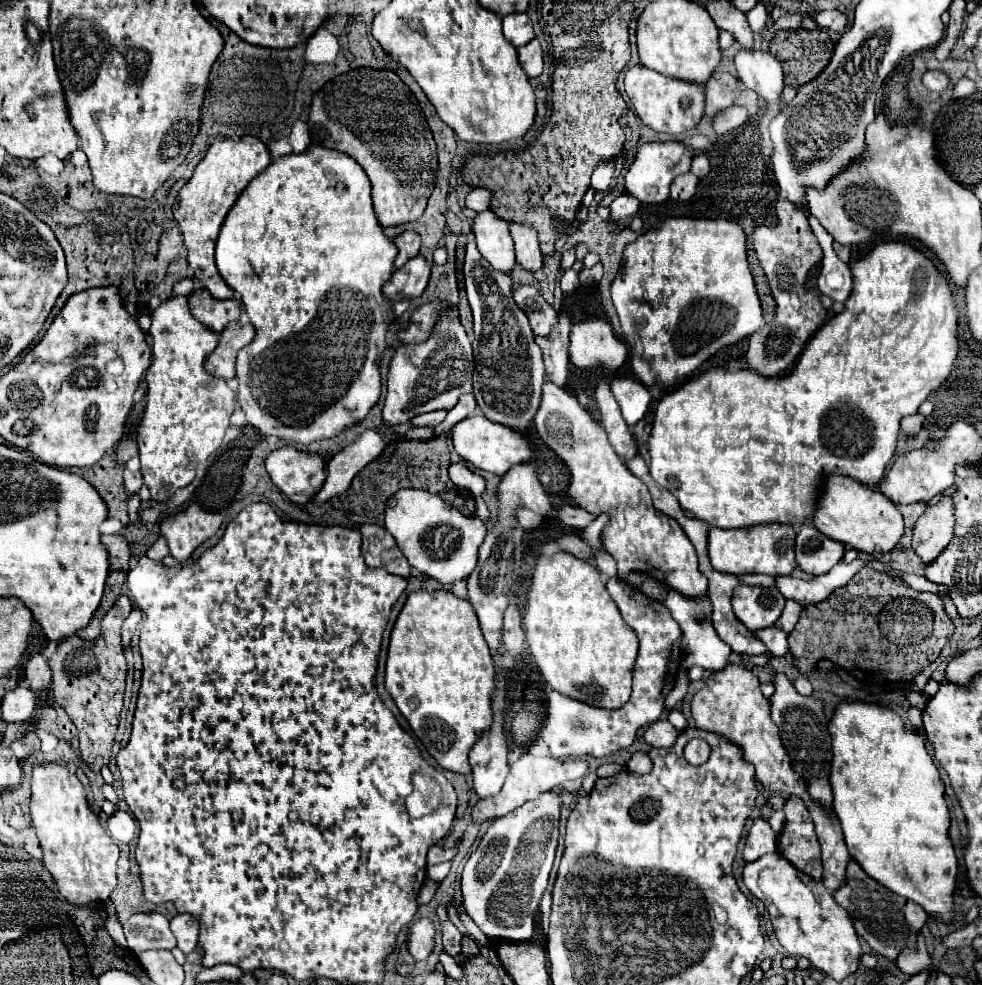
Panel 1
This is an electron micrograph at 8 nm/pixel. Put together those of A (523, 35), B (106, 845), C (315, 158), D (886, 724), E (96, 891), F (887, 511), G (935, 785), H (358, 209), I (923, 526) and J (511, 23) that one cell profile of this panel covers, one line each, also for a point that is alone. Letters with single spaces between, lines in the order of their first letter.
A J
B E
C H
D G
F
I

